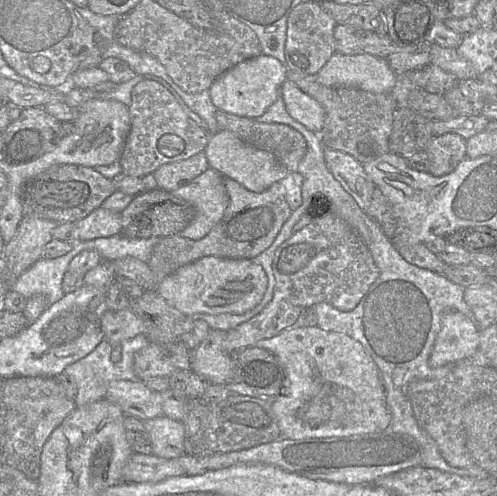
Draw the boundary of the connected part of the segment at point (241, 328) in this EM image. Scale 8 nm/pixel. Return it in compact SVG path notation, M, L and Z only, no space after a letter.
M329 210L320 214L276 249L272 263L275 277L272 300L260 313L227 331L224 352L234 354L294 327L302 313L319 303L351 311L379 277L379 268L369 248L351 225Z

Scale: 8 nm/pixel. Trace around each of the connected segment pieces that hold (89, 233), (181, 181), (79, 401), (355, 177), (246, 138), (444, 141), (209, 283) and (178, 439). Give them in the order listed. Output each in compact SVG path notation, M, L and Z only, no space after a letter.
M103 206L75 223L75 241L89 241L119 235L121 213L112 212Z
M200 152L182 161L164 164L153 174L159 189L172 192L191 182L209 167L205 153Z
M142 333L134 338L123 341L120 344L121 359L113 362L110 355L117 345L113 345L108 340L103 339L88 355L68 365L63 373L64 376L71 377L74 380L76 386L75 407L82 407L105 398L107 387L112 381L140 380L133 369L134 356L136 352L148 345L148 343L149 340Z
M326 147L324 148L324 158L326 166L334 178L366 213L376 186L366 174L363 165L345 152Z
M217 110L219 130L234 133L245 144L272 153L290 173L298 171L307 151L304 136L292 127L279 123L260 123Z
M442 134L433 137L425 151L430 159L429 173L433 176L445 176L466 158L466 140L458 134Z
M206 256L175 270L156 290L171 306L189 317L196 317L200 313L244 314L261 302L267 285L263 267L252 260Z
M159 416L144 421L150 436L152 454L166 459L184 455L185 429L181 421Z

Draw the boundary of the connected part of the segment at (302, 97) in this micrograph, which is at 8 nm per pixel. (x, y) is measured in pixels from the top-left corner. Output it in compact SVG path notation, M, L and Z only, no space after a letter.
M290 80L282 84L281 93L289 115L308 130L320 134L325 123L323 107Z

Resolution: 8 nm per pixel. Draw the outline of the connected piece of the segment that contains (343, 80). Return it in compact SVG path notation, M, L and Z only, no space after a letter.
M335 52L316 78L326 87L350 87L373 93L391 93L396 84L396 75L387 60L371 54Z

